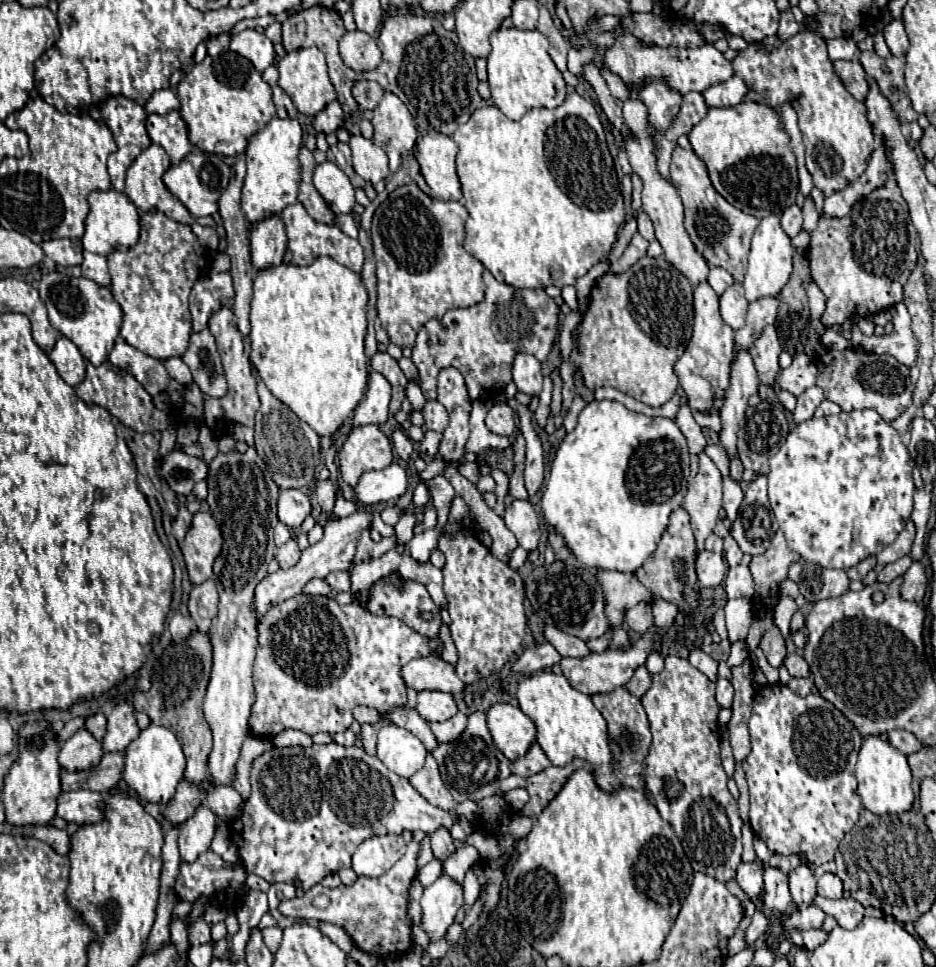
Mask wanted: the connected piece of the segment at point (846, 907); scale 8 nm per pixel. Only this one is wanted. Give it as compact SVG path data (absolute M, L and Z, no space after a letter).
M814 896L812 906L818 906L824 914L834 916L836 922L838 922L838 926L842 926L846 930L856 928L862 922L862 918L864 918L864 908L854 898L830 900L830 898L822 898L822 896Z

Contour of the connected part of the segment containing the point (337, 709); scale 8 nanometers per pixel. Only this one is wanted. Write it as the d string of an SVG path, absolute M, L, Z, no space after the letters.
M298 594L278 606L272 606L258 620L258 648L254 660L254 688L256 702L250 716L250 732L254 736L266 736L268 740L286 728L306 734L318 732L344 732L352 724L354 706L370 706L380 712L406 704L406 686L400 678L400 668L418 656L432 652L440 654L442 642L428 640L408 628L402 620L390 616L372 616L358 602L340 606L328 596Z

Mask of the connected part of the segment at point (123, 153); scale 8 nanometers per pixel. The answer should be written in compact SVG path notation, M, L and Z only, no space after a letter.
M110 96L104 102L98 104L100 108L100 118L106 122L106 126L112 130L112 136L118 144L118 150L114 154L110 154L108 158L108 174L112 180L112 186L122 192L124 190L124 176L126 176L126 168L134 162L134 158L142 152L140 144L150 144L150 138L146 134L146 110L136 104L134 100L126 98L126 96Z

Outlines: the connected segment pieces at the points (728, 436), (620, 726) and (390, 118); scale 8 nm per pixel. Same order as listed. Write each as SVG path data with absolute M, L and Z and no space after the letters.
M738 352L734 356L730 372L730 388L726 392L724 406L720 408L720 420L722 420L722 430L720 430L720 446L724 448L726 456L732 460L736 458L736 432L740 426L740 420L744 418L744 412L748 408L748 398L756 394L758 390L758 378L756 378L756 368L752 364L752 358L748 352Z
M620 686L608 694L594 694L592 702L608 722L608 738L610 738L610 750L614 754L614 770L620 776L642 774L646 764L646 754L650 752L652 746L652 734L640 698L632 696L624 686Z
M386 92L382 102L374 108L372 124L372 142L388 154L390 170L396 172L402 162L402 154L410 152L416 144L416 122L410 116L410 110L404 106L404 102L398 96Z

